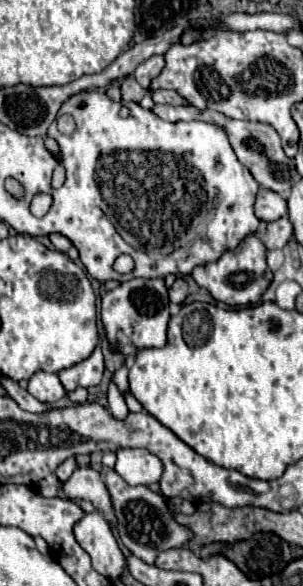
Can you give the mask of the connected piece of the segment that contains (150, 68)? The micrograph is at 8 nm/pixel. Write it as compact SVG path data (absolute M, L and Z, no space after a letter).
M153 55L153 57L147 59L143 65L139 65L133 75L135 75L135 79L139 81L139 85L147 89L147 87L151 85L151 79L155 79L155 77L161 73L163 65L165 65L163 55Z

